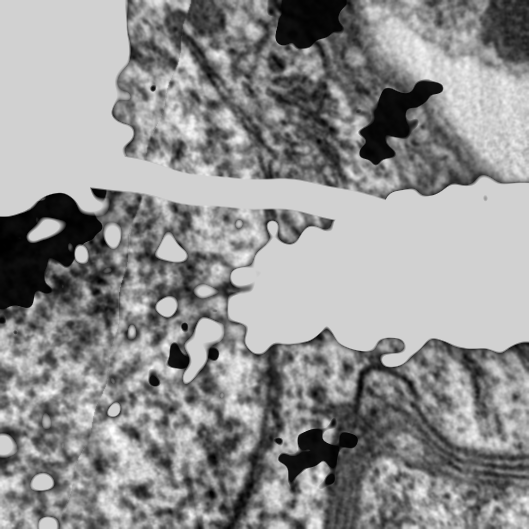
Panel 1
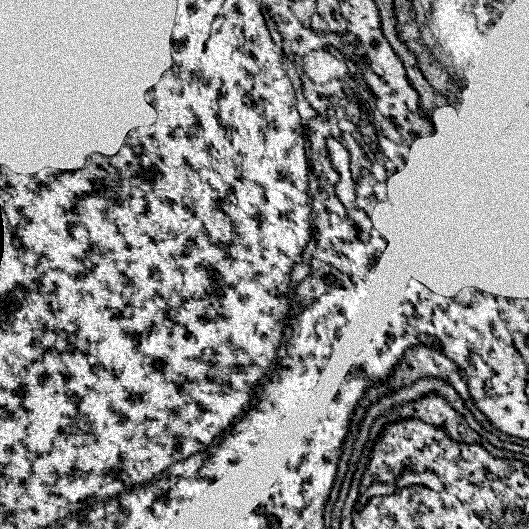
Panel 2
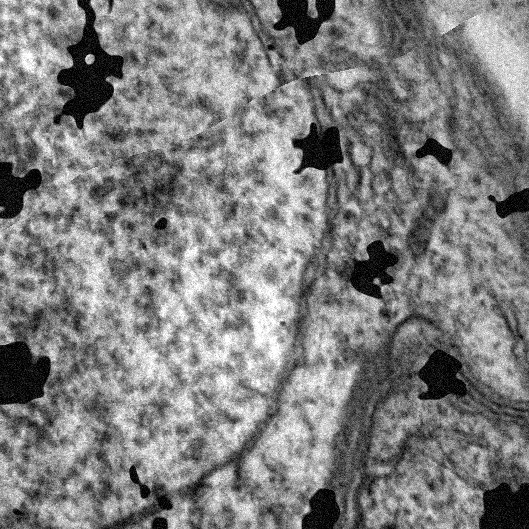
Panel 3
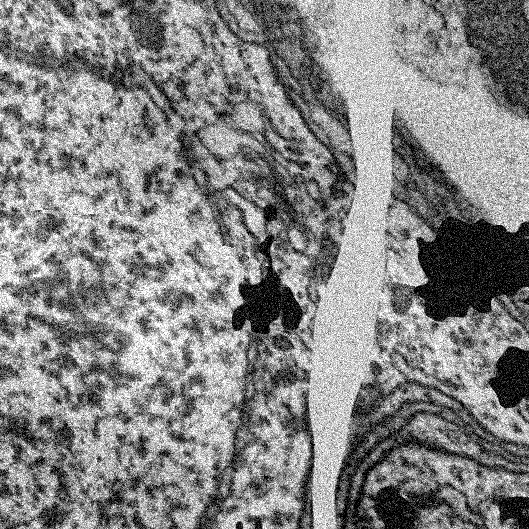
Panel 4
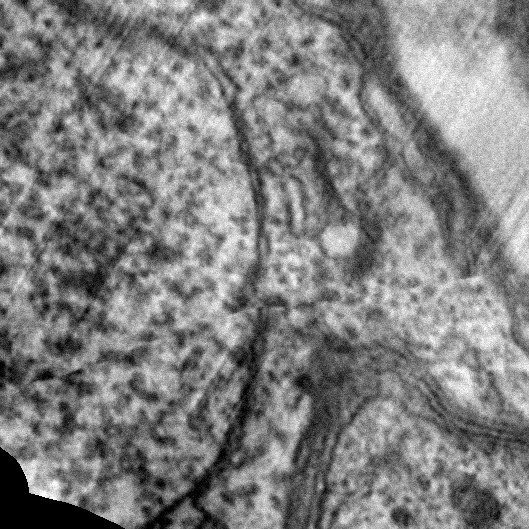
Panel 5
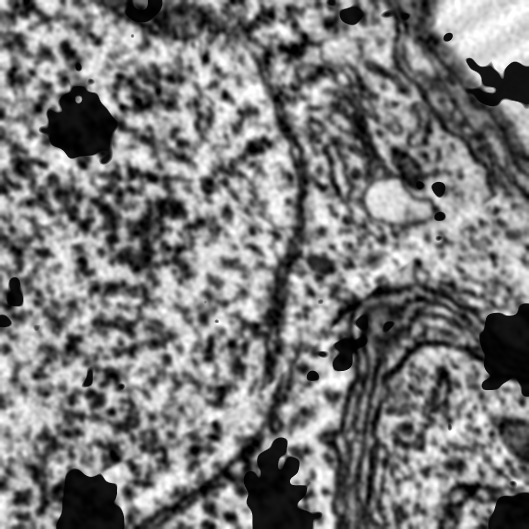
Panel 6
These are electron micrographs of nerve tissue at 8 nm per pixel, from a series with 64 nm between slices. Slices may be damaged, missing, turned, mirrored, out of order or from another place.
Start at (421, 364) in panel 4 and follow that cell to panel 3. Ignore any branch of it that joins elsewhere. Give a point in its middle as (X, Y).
(459, 254)

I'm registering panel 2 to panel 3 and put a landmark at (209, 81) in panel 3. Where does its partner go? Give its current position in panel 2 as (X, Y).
(209, 54)

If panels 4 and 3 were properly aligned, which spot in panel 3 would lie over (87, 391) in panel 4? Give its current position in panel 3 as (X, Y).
(144, 293)

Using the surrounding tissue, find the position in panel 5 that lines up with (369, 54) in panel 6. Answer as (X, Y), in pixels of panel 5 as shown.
(336, 93)

